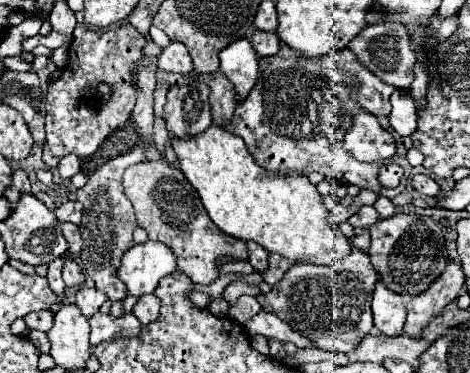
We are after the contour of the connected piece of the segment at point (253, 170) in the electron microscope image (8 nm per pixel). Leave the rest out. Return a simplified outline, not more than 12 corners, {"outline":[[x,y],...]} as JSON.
{"outline":[[214,126],[176,138],[180,170],[222,232],[292,262],[334,264],[306,174],[278,176]]}

